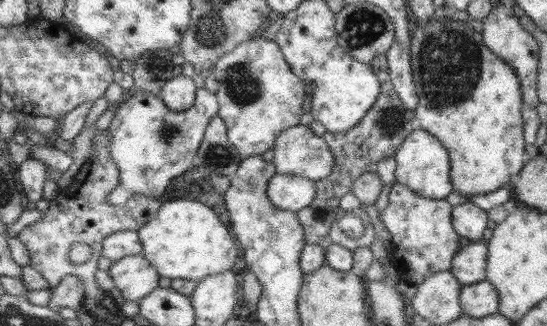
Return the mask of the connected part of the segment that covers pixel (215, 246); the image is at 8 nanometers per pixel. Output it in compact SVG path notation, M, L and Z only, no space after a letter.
M190 200L161 203L156 216L137 230L142 241L142 257L156 267L160 276L170 279L196 282L210 274L231 271L239 257L238 248L229 225L217 211L204 203Z

